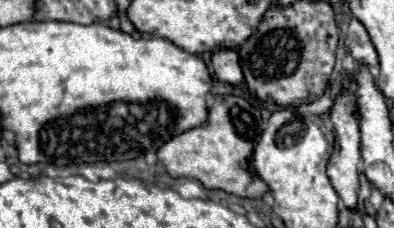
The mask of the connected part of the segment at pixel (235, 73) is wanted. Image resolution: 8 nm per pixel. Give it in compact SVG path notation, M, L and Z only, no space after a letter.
M226 49L216 51L212 55L212 71L220 83L226 83L226 85L244 83L244 75L242 75L240 63L238 63L236 51L226 51Z

